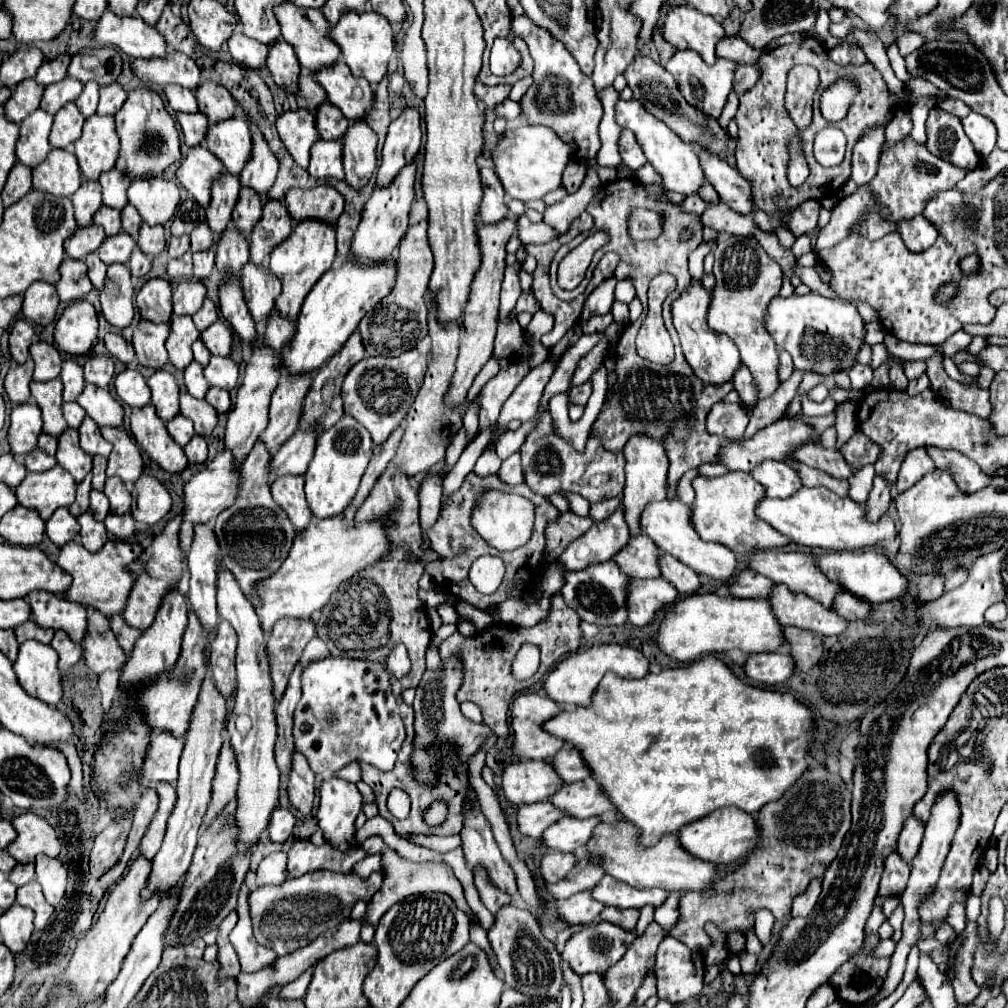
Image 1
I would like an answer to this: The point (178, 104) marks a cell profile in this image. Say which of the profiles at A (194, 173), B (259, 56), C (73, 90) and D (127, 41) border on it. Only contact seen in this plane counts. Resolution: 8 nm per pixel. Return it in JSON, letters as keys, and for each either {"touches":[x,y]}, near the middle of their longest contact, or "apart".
{"A":"apart","B":"apart","C":"apart","D":"apart"}

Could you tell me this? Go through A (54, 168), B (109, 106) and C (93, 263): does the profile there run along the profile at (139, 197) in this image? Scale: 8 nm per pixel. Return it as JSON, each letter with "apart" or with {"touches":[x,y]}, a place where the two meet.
{"A":"apart","B":"apart","C":"apart"}

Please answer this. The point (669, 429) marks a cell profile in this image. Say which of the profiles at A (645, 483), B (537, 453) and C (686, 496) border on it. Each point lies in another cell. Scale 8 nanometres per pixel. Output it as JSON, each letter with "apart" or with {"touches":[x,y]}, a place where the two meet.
{"A":{"touches":[667,457]},"B":{"touches":[602,443]},"C":{"touches":[680,478]}}

